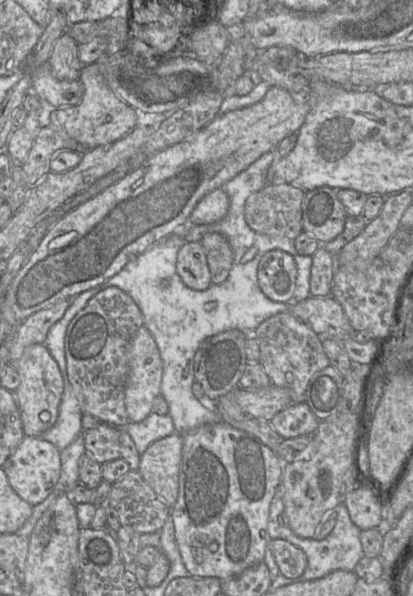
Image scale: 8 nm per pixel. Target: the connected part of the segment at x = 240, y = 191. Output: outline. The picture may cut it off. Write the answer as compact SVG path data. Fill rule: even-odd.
M276 147L275 149L261 155L248 168L243 170L236 177L226 183L223 188L228 195L230 205L227 215L221 221L210 225L191 225L185 236L185 239L178 235L171 234L164 240L153 245L144 253L131 259L128 264L112 278L108 279L97 287L80 293L71 300L70 305L65 311L63 317L49 329L46 340L44 342L51 356L58 364L60 373L64 381L64 390L59 406L58 418L51 428L40 435L42 439L49 441L59 450L63 450L68 445L70 445L79 435L81 435L81 433L84 433L81 425L83 412L80 408L78 400L74 395L66 371L65 336L67 328L75 315L86 306L91 298L109 287L117 287L121 289L122 291L127 293L133 299L135 304L139 307L143 315L143 326L145 326L154 337L163 364L160 394L167 402L169 408L168 414L159 415L155 412L151 412L143 421L137 423L129 421L124 427L124 429L134 441L137 452L142 455L153 442L170 436L174 432L178 432L179 434L184 435L202 425L223 422L221 415L216 410L212 409L209 404L201 403L199 400L197 400L192 392L192 385L195 381L194 356L199 345L207 337L233 329L242 331L246 336L253 335L255 329L263 321L278 313L289 311L289 303L281 303L270 300L259 287L257 278L258 266L262 256L268 251L278 249L290 254L294 258L297 267L297 279L293 301L304 301L311 296L310 277L313 263L312 256L303 256L298 254L295 248L294 240L292 239L289 239L287 237L271 237L255 232L249 227L245 219L246 200L253 192L261 190L266 185L266 173L273 162L275 162L279 158L283 157L278 157ZM208 233L220 233L221 235L226 237L234 253L233 265L229 272L228 278L224 283L220 285L212 284L205 291L195 291L188 288L179 276L177 272L177 256L185 242L200 242L202 238Z

